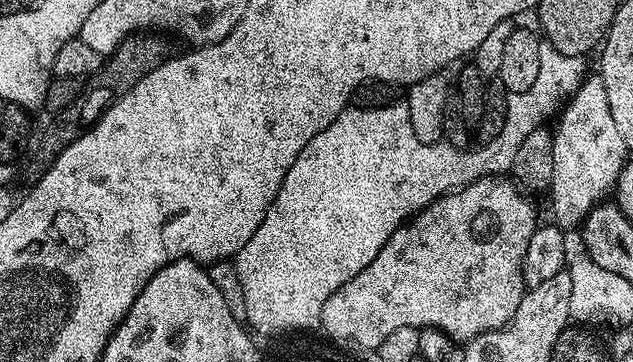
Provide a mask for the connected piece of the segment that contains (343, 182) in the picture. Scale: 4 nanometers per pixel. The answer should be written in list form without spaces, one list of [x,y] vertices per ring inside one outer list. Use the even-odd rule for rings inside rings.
[[[547,44],[541,45],[538,52],[538,77],[534,79],[534,84],[530,88],[526,88],[526,92],[514,94],[508,98],[510,113],[502,124],[502,132],[494,141],[477,145],[477,150],[459,150],[458,147],[451,146],[448,140],[438,142],[418,140],[418,136],[414,136],[414,128],[410,128],[410,112],[403,101],[397,100],[386,108],[362,108],[355,104],[349,105],[348,109],[341,112],[334,120],[334,124],[330,124],[330,128],[318,132],[318,136],[314,136],[314,140],[310,140],[306,144],[306,148],[302,148],[302,152],[298,152],[298,160],[294,160],[294,164],[290,164],[290,172],[286,172],[286,180],[282,180],[282,188],[278,192],[278,196],[274,196],[270,208],[264,213],[262,224],[258,224],[258,232],[254,232],[254,236],[250,236],[250,240],[246,240],[244,247],[234,255],[238,280],[242,284],[242,296],[246,300],[244,314],[251,314],[252,318],[250,326],[259,326],[264,331],[278,331],[295,326],[312,326],[313,322],[320,322],[320,306],[326,304],[326,300],[330,300],[330,296],[334,296],[334,292],[338,288],[342,288],[342,284],[354,280],[354,276],[358,276],[358,272],[362,272],[362,268],[366,268],[366,264],[370,264],[370,260],[374,260],[374,256],[378,256],[378,252],[382,252],[382,244],[386,244],[386,240],[390,240],[390,236],[394,236],[394,232],[399,226],[415,218],[434,200],[438,200],[462,186],[469,186],[470,183],[477,182],[479,178],[485,176],[500,176],[511,171],[514,155],[522,145],[522,140],[526,140],[526,136],[530,136],[530,132],[541,129],[545,125],[544,121],[552,113],[555,115],[583,84],[586,77],[584,64],[586,64],[584,58],[566,56],[563,52],[558,52],[558,48]]]

